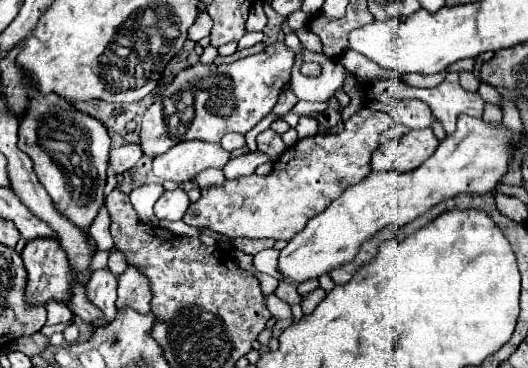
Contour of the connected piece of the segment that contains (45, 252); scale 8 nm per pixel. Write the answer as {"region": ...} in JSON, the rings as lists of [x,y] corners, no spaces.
{"region":[[[55,237],[31,239],[21,251],[29,279],[27,301],[45,303],[49,299],[65,301],[69,297],[67,255]]]}

